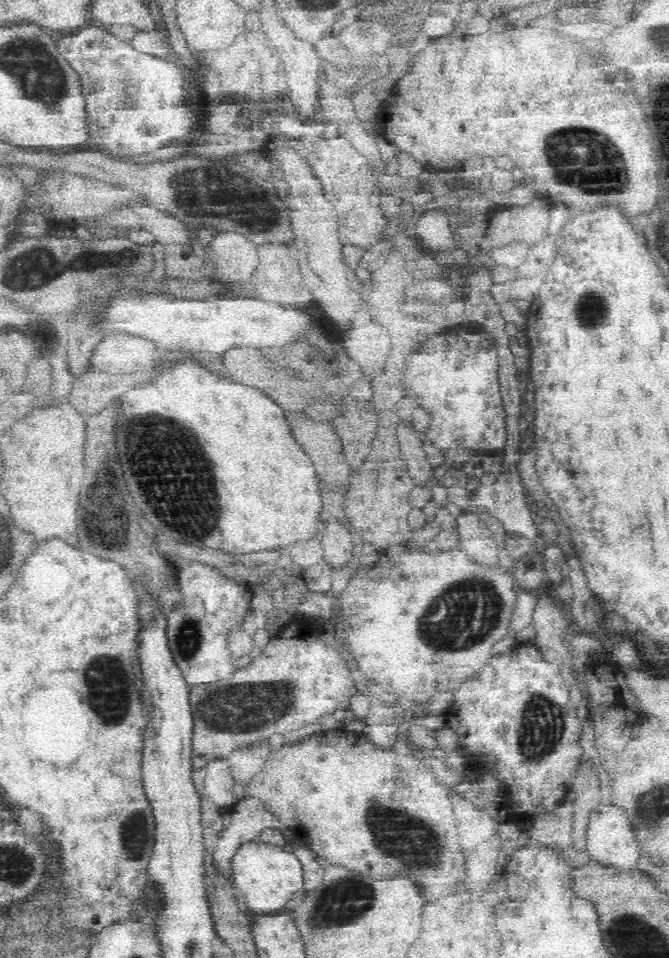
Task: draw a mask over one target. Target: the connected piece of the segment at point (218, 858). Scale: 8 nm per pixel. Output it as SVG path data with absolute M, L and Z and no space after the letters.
M245 797L240 799L235 803L235 812L227 817L226 826L222 831L219 832L219 837L214 847L214 852L212 852L212 863L211 866L215 868L215 872L219 874L222 878L229 880L230 883L233 882L232 878L232 859L241 844L244 842L250 842L256 838L265 828L279 828L285 837L288 846L290 845L292 838L296 834L289 828L280 822L277 816L274 816L265 805L258 798Z

